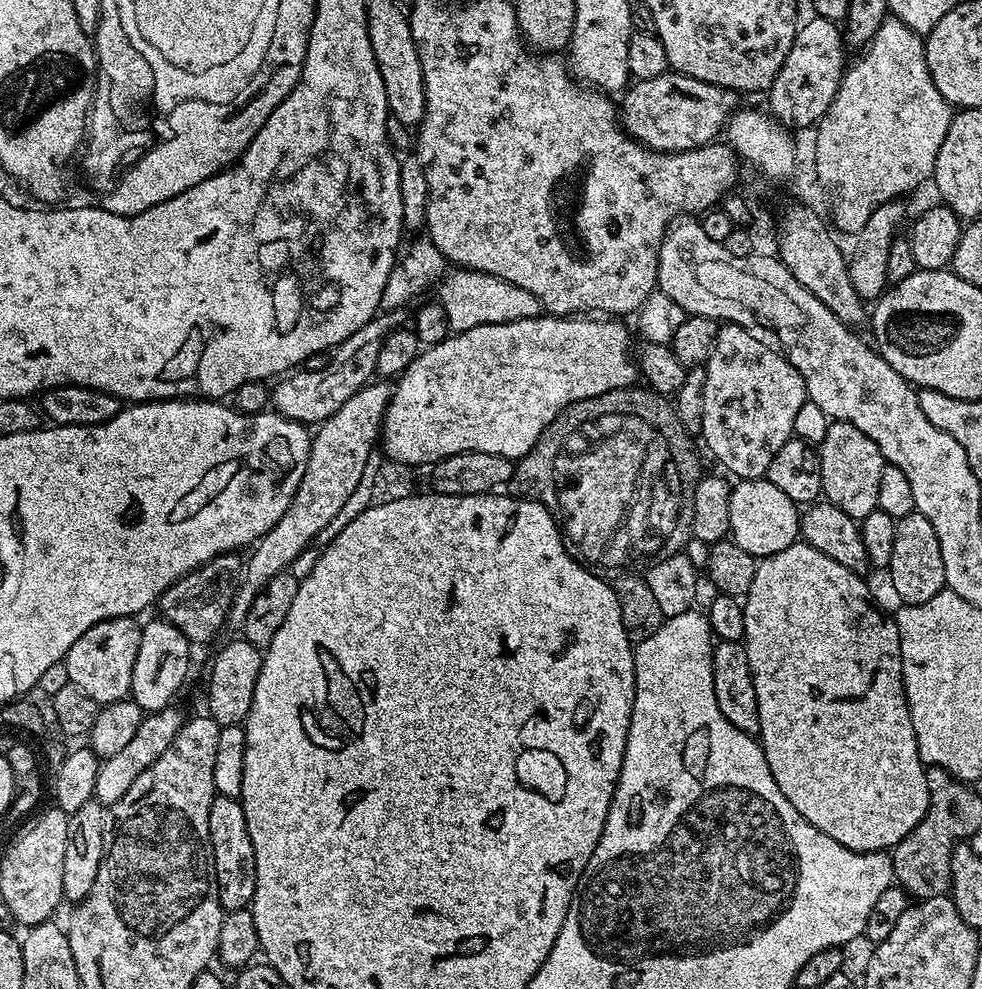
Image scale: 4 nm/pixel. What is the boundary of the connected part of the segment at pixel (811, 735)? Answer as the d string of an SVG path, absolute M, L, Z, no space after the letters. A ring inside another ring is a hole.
M797 542L778 554L763 557L756 565L754 582L750 582L748 595L743 597L746 630L742 641L746 654L750 658L750 670L754 678L754 694L758 694L758 718L760 735L758 737L778 782L778 790L786 794L790 806L810 822L822 834L834 838L842 846L855 852L888 852L896 847L922 818L928 809L928 783L926 782L926 765L918 754L918 738L914 734L914 722L910 718L908 699L904 693L904 675L902 674L902 650L900 635L895 619L883 616L872 605L872 592L868 589L865 577L859 572L852 572L842 562L826 558L822 550L814 550L809 544Z

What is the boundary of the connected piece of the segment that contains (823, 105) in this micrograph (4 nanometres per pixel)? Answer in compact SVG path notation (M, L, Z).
M813 15L811 19L805 24L803 21L797 27L790 54L786 54L782 70L778 70L771 88L766 93L769 104L767 107L771 115L789 130L808 127L811 129L819 125L820 119L834 102L836 92L840 89L840 79L846 71L846 45L837 21L827 20L818 15Z

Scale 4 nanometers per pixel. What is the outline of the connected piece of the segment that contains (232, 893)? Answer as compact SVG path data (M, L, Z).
M216 795L210 806L208 839L212 845L220 905L224 907L225 912L249 907L256 885L254 846L250 842L250 830L246 830L246 814L237 797Z

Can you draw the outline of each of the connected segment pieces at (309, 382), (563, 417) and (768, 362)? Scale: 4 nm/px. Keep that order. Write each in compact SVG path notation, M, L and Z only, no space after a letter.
M381 311L362 330L354 330L350 338L338 345L329 355L326 366L318 370L296 370L285 375L277 388L270 392L271 407L280 416L305 426L319 426L323 420L330 418L334 410L339 410L348 399L354 398L358 390L367 386L376 376L378 366L378 350L382 350L382 342L386 337L405 323L403 311Z
M633 386L631 388L615 388L610 390L606 394L598 394L594 398L586 398L585 400L579 400L574 402L569 406L569 408L564 408L558 414L558 418L554 418L554 422L550 422L550 426L546 426L546 430L538 438L538 442L534 448L528 451L527 454L521 456L519 460L515 461L514 464L514 480L518 485L520 483L519 491L523 493L525 497L536 498L538 497L539 503L543 504L549 512L553 513L562 529L563 535L566 537L567 543L572 544L576 547L575 555L579 557L585 565L591 566L593 569L599 570L601 573L612 572L611 574L640 574L645 570L650 569L655 566L655 564L662 558L670 558L671 556L683 553L684 545L687 543L689 537L692 536L692 511L694 510L694 490L696 489L696 484L700 481L702 475L702 469L700 469L700 456L696 453L696 448L692 445L692 440L694 440L693 433L686 431L682 426L682 422L678 417L676 417L676 409L670 403L669 397L660 396L657 392L653 392L644 386Z
M731 322L725 323L717 329L715 345L712 347L711 354L705 361L704 367L707 372L706 383L703 387L703 430L700 433L701 439L705 440L707 448L712 452L713 456L726 468L724 470L735 477L736 480L758 480L767 477L768 467L774 458L774 454L778 454L778 450L782 450L782 446L787 440L793 439L795 432L792 431L796 428L796 419L799 418L804 404L806 405L802 374L798 374L798 370L788 360L787 356L777 351L773 345L754 338L754 334L742 330L742 326Z

